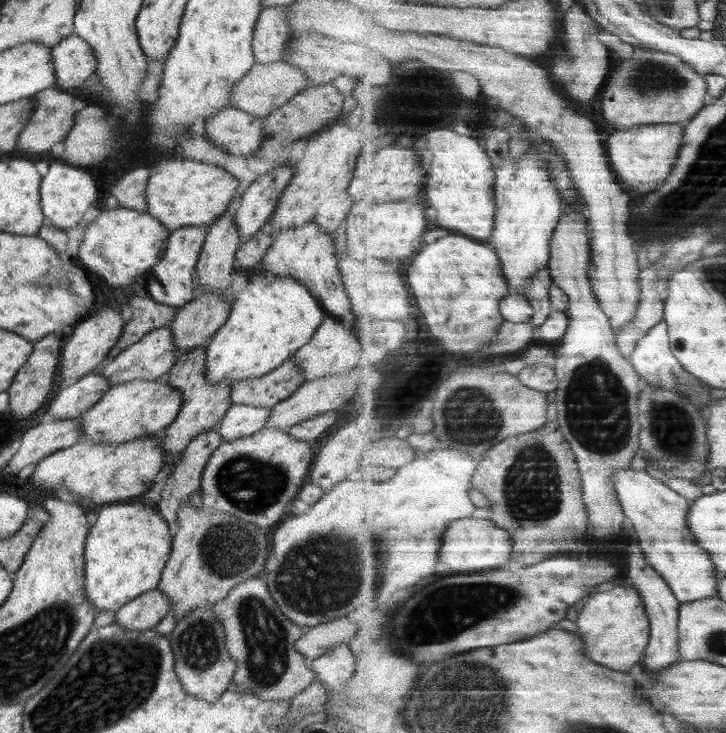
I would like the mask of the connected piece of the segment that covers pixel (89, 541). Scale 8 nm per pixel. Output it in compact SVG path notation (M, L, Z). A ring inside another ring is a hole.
M110 503L98 512L96 523L89 528L84 551L84 587L88 601L100 611L118 611L148 590L158 589L163 568L172 548L173 527L163 516L143 503Z

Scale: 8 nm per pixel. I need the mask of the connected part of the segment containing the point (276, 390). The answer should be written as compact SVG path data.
M289 358L268 374L236 382L231 386L231 402L271 408L288 398L303 382L303 370Z

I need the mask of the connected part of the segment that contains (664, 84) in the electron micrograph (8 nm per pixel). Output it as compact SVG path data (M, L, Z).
M636 46L636 54L632 60L626 60L614 66L610 79L602 93L603 118L610 120L610 124L616 124L619 130L630 130L632 126L640 124L677 124L686 121L692 122L695 117L707 108L709 96L709 82L707 75L699 73L692 64L682 60L670 52L654 50Z

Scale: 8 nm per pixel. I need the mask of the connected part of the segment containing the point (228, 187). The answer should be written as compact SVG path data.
M177 154L176 157L162 159L153 170L158 170L158 172L152 172L145 190L148 205L147 213L156 217L170 233L182 227L206 227L212 224L240 195L238 193L240 182L225 169L214 166L214 164L207 164L206 161L196 161L194 158Z

